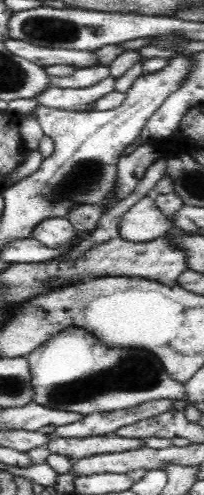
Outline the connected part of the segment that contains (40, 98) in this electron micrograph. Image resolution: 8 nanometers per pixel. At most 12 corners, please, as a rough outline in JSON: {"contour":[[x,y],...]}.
{"contour":[[108,75],[83,89],[48,85],[38,105],[62,110],[92,111],[92,102],[114,91]]}

